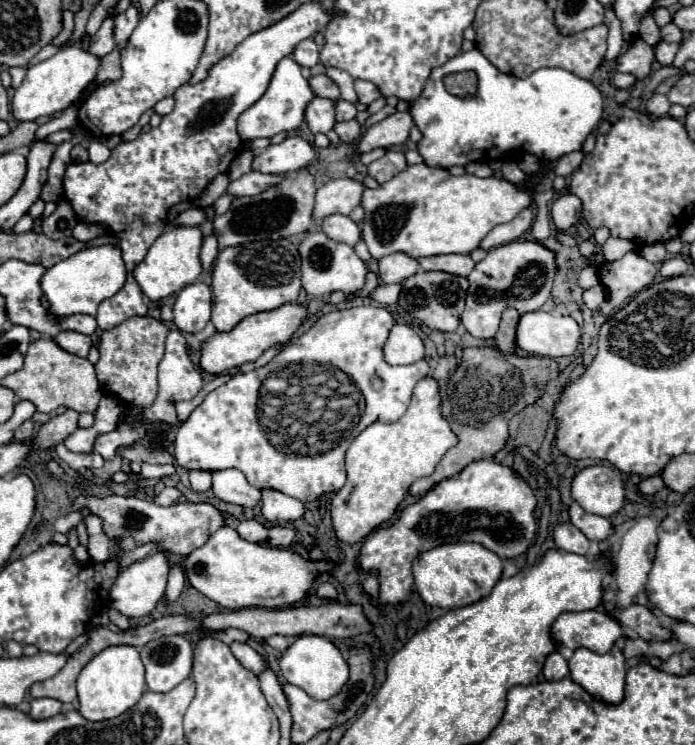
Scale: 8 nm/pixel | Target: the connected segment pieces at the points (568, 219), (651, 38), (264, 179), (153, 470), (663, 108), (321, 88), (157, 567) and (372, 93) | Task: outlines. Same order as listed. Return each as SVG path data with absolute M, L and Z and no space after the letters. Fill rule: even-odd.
M561 195L551 205L551 217L557 229L567 231L581 219L581 201L575 195Z
M647 15L647 17L641 21L639 37L641 37L645 43L649 43L649 45L657 45L657 43L661 41L661 31L659 31L659 27L655 25L653 15Z
M251 171L251 173L243 175L241 179L231 181L227 193L235 195L235 197L243 197L243 195L259 195L259 193L263 193L265 189L269 189L269 187L281 183L281 181L283 181L283 175L263 175L263 173Z
M142 463L140 474L144 478L161 479L162 477L170 476L174 474L175 472L176 472L176 469L172 464L151 465L147 463Z
M655 93L655 95L647 101L647 113L657 115L657 117L665 117L665 115L669 113L669 107L671 107L671 103L669 103L667 95Z
M315 75L309 79L309 83L313 85L313 91L319 97L327 97L327 99L337 99L341 95L339 87L335 81L331 81L327 75Z
M157 549L153 555L147 555L141 561L131 563L113 583L111 587L111 607L115 607L117 611L121 611L127 617L145 617L149 615L155 605L159 603L159 599L165 595L165 587L167 587L167 575L169 575L169 561L167 561L167 553Z
M355 79L355 91L359 95L359 101L365 105L369 105L381 97L381 91L377 89L377 85L371 81L365 81L365 79Z

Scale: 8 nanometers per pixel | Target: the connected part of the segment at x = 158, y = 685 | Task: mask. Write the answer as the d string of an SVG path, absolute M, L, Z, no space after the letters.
M167 635L139 649L151 691L171 691L191 675L193 649L183 635Z

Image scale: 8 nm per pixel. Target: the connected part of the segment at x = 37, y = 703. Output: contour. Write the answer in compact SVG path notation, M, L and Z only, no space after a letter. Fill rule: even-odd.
M43 697L43 699L33 699L31 701L31 717L33 719L47 719L47 717L53 717L61 711L63 703L57 701L57 699L51 699L51 697Z

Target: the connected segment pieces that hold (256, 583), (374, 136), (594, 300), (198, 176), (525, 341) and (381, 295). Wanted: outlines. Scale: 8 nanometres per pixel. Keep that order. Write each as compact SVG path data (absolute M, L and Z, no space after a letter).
M221 527L209 541L185 559L185 575L189 583L205 597L225 609L283 609L305 599L319 575L331 573L333 561L311 561L293 549L275 549L261 543L249 543L239 537L233 527Z
M397 111L397 113L389 115L387 119L371 125L357 141L357 147L361 153L367 153L377 147L389 149L393 145L401 145L409 139L409 131L413 125L415 123L413 123L413 117L409 111L405 111L405 113Z
M597 285L597 287L593 287L593 289L587 289L587 291L583 293L583 301L585 301L585 305L587 305L589 309L599 309L601 303L605 301L605 289L603 289L601 285Z
M319 1L301 5L271 27L249 35L231 55L213 65L205 81L181 85L175 91L175 109L163 117L157 129L141 133L131 143L119 143L101 165L85 161L67 167L63 177L67 201L81 221L105 223L115 231L127 265L125 287L99 305L95 319L101 329L113 329L133 315L147 315L143 291L133 277L133 269L145 259L153 241L165 230L169 207L195 199L215 175L227 173L231 161L243 147L237 133L237 117L267 91L277 63L291 55L303 39L315 37L325 29L331 19L333 11L327 11Z
M533 311L525 313L517 325L517 345L529 355L563 357L573 355L581 329L573 317Z
M393 283L393 285L379 285L373 293L371 299L383 303L383 305L395 305L401 293L401 283Z

